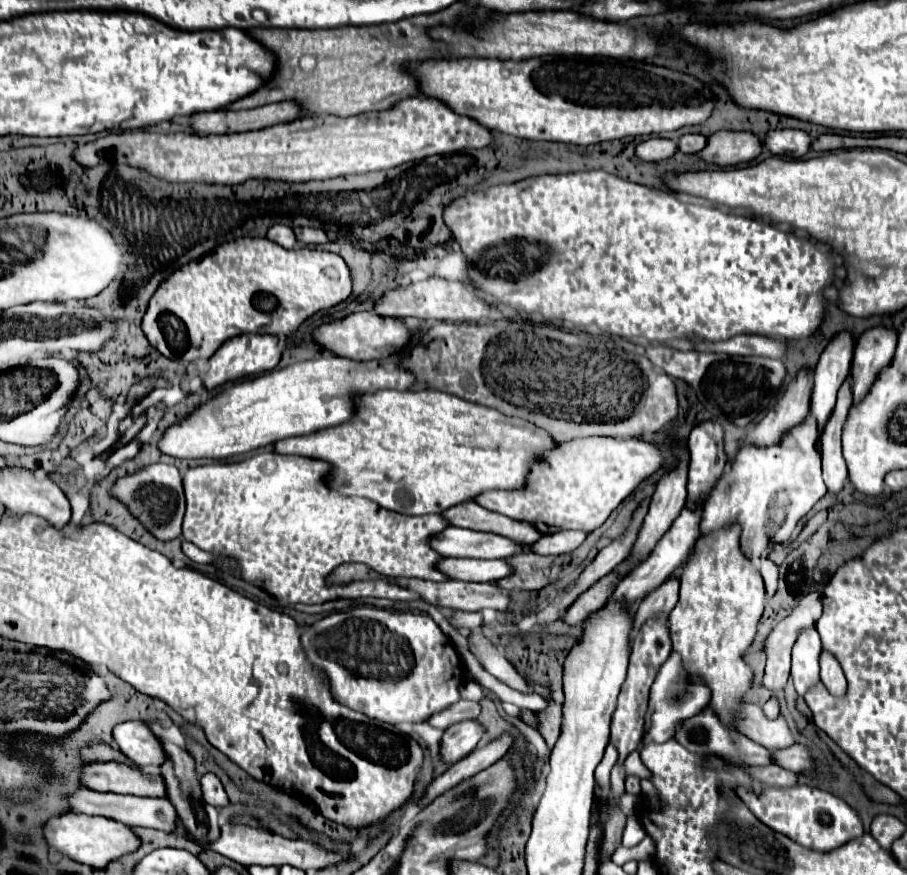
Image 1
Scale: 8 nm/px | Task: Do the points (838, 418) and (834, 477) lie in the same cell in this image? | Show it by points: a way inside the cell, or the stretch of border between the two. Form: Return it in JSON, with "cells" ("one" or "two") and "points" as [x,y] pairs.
{"cells":"one","points":[[829,439]]}

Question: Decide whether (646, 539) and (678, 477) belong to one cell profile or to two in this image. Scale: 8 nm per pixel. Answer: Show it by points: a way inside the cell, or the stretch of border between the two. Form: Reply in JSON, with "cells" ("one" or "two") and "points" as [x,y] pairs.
{"cells":"one","points":[[647,535],[668,487]]}

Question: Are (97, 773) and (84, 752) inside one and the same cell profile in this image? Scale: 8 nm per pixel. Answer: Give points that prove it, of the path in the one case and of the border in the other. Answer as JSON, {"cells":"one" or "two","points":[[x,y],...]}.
{"cells":"two","points":[[88,764],[110,762],[124,764],[131,763]]}

